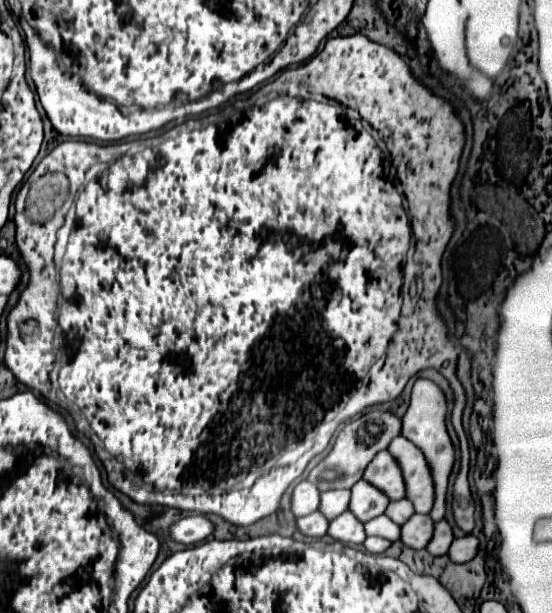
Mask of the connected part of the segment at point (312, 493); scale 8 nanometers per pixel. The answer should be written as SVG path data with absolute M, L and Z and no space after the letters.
M306 480L300 482L292 492L292 514L298 518L314 512L318 508L318 500L320 500L318 488Z

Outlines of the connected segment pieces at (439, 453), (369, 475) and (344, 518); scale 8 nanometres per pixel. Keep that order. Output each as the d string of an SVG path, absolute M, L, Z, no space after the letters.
M418 378L414 382L414 388L412 388L412 400L408 404L408 410L404 412L402 416L402 436L404 438L410 438L410 442L414 446L420 446L426 462L428 462L428 468L432 470L432 482L434 482L434 506L430 510L430 518L434 522L442 520L444 518L444 510L446 510L446 486L448 486L448 476L450 476L450 470L452 470L452 464L454 464L454 448L452 448L452 442L448 438L448 432L446 432L446 424L444 424L444 416L446 416L446 400L442 396L442 390L430 382L430 380L424 380L424 378Z
M382 450L376 454L376 458L368 464L368 470L364 470L364 478L368 484L376 486L382 490L390 500L400 500L404 498L404 482L402 482L402 472L394 458Z
M350 512L336 516L330 522L326 536L330 536L332 540L344 542L344 544L362 544L366 538L366 534L362 530L362 522L358 522Z

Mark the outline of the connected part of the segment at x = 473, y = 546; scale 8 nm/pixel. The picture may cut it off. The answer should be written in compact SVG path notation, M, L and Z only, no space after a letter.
M466 534L466 536L456 538L452 542L452 546L450 546L450 550L448 550L446 556L452 562L468 562L468 560L474 558L476 550L478 550L478 538L474 538L472 534Z

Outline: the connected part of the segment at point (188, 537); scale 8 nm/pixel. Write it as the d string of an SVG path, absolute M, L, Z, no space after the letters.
M186 516L182 520L176 520L168 532L170 538L178 544L196 544L204 540L208 534L212 534L212 522L206 516Z

